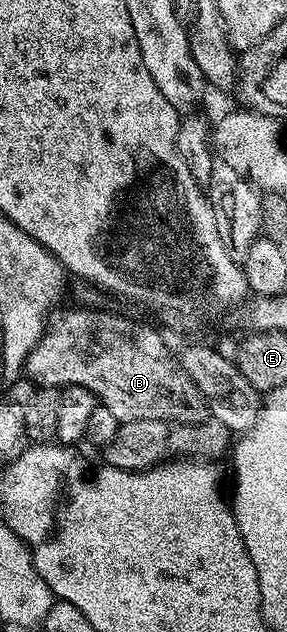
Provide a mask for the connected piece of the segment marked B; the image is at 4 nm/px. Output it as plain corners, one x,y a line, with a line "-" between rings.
72,306
66,312
58,311
45,325
45,331
41,334
41,340
37,343
37,347
31,350
31,354
25,360
23,369
24,375
32,380
34,385
44,386
46,388
62,389
71,386
83,386
87,390
91,390
91,394
95,394
98,398
100,407
111,410
111,414
115,414
115,418
121,424
127,422
135,422
136,420
168,420
174,424
201,424
207,416
207,401
201,392
195,386
195,382
191,382
191,378
181,369
180,363
169,353
169,348
165,345
165,340
152,328
149,324
140,324
137,320
128,320
125,316
116,316
110,310
98,310
96,308
87,308
84,306

